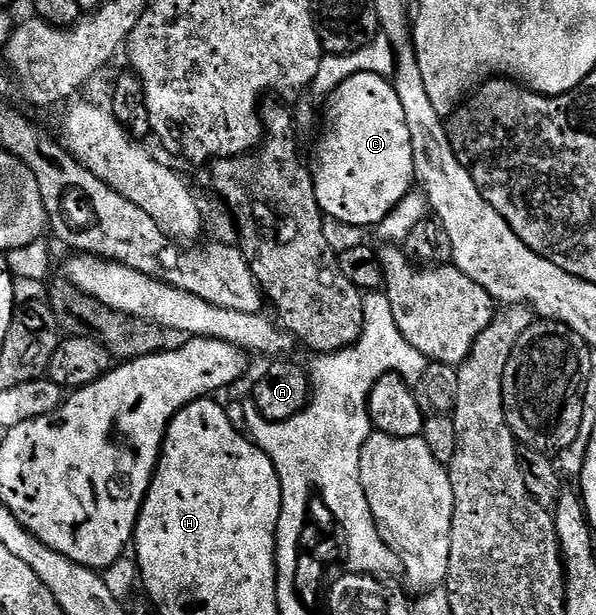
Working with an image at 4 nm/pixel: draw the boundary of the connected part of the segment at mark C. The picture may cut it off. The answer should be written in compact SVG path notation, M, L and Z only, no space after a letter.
M356 73L352 77L348 77L348 81L344 81L337 87L333 93L325 100L326 103L326 136L322 139L322 152L318 155L318 168L313 168L314 188L316 189L316 201L320 205L323 216L335 219L338 223L347 223L350 227L370 227L377 228L379 223L384 221L384 217L388 217L388 213L392 210L400 200L411 194L412 188L415 186L416 176L414 174L414 158L412 157L412 137L408 133L408 117L404 117L404 108L400 105L400 97L396 97L396 89L393 82L385 75L377 75L376 73Z

